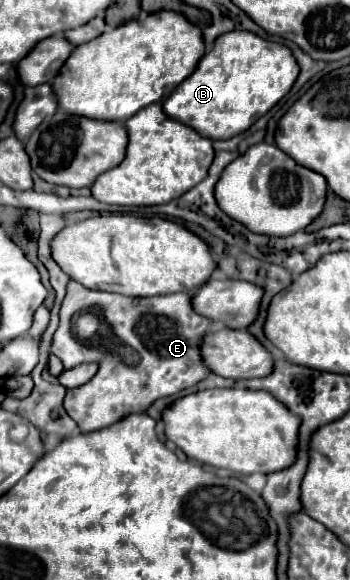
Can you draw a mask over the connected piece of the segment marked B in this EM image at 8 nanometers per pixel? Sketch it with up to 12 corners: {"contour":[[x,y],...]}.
{"contour":[[221,34],[163,102],[209,140],[267,114],[299,66],[283,44]]}

